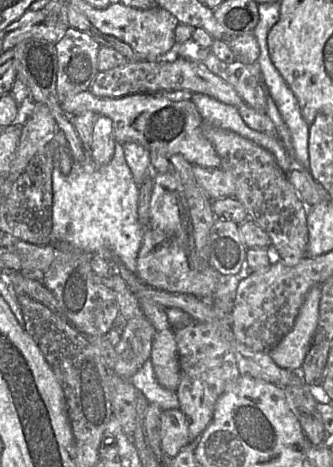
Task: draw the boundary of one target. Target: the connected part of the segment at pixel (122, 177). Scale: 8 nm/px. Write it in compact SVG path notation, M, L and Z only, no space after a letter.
M115 143L114 155L108 164L98 164L91 158L91 151L85 150L85 160L72 164L72 169L63 175L58 166L52 173L52 221L51 244L68 244L90 256L100 255L110 264L120 262L133 273L137 269L137 257L146 229L138 219L139 186L134 181L130 168L124 157L122 144Z

